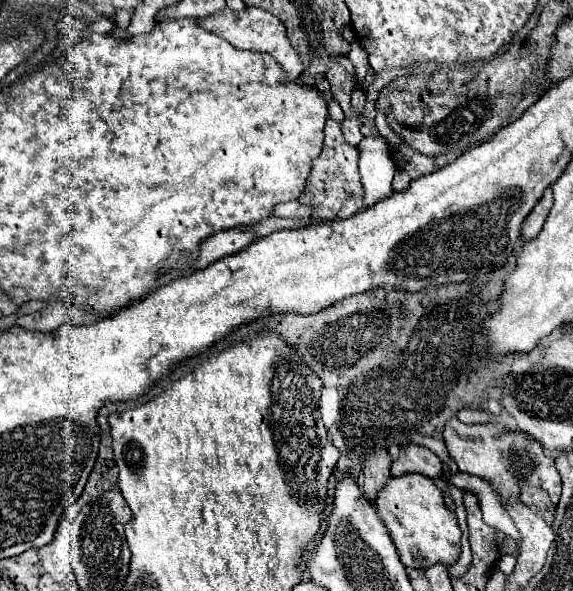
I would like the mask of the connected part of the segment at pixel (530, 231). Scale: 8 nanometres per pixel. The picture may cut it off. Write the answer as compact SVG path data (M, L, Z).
M547 187L545 197L541 197L539 205L523 221L523 229L521 229L523 241L527 241L539 233L539 229L543 227L543 223L547 219L547 213L551 211L551 205L553 205L553 193L551 193L551 187Z

